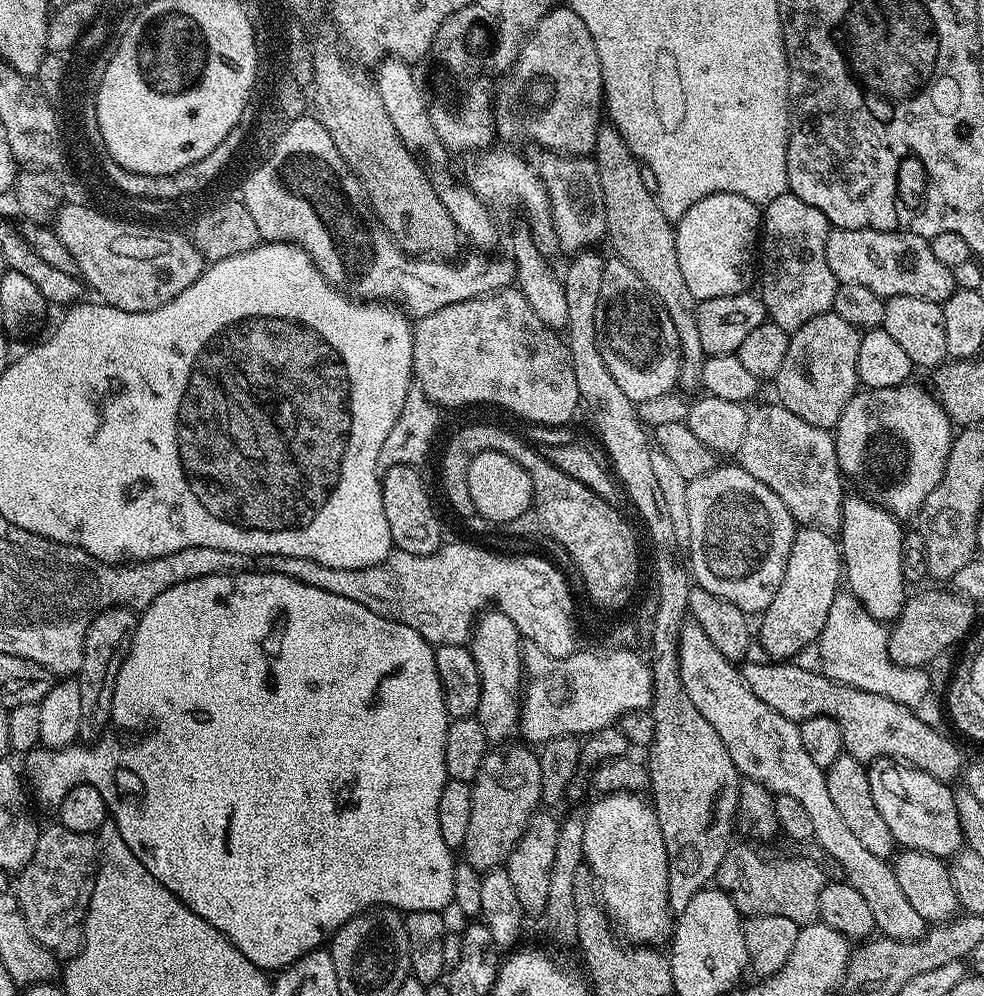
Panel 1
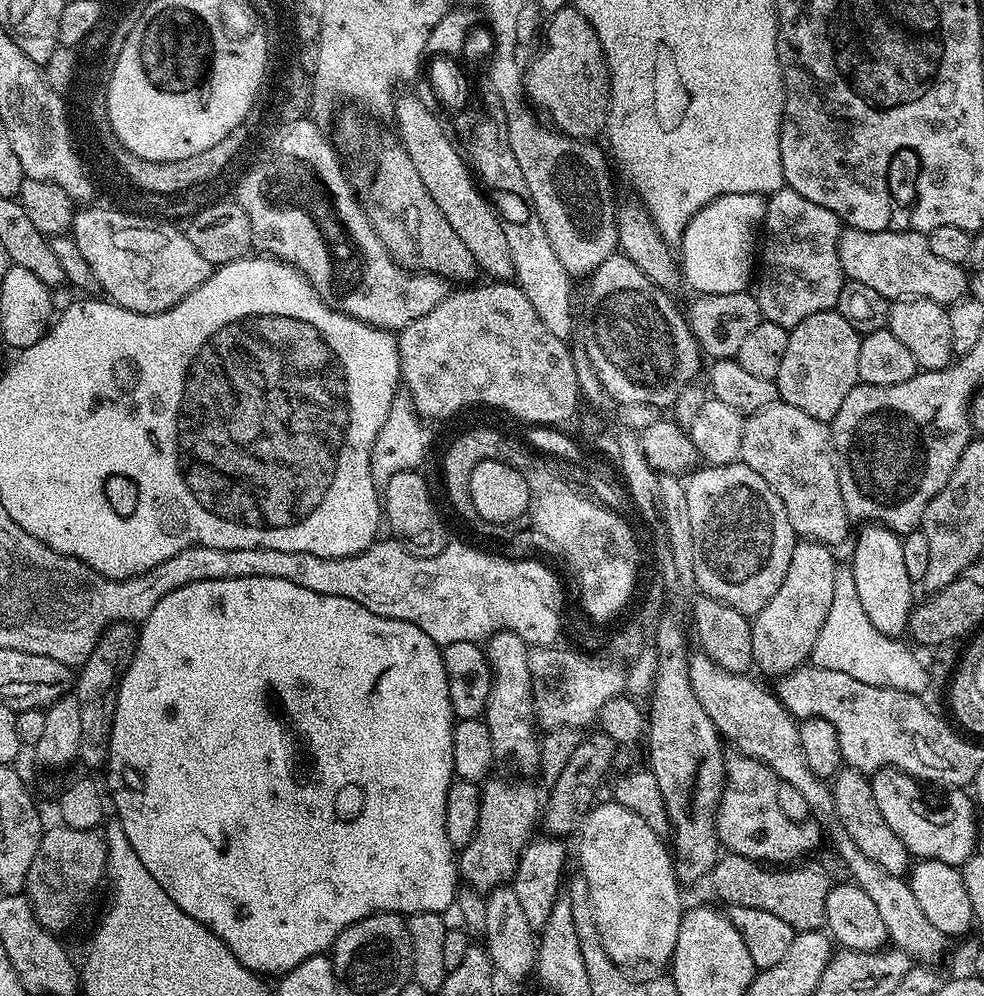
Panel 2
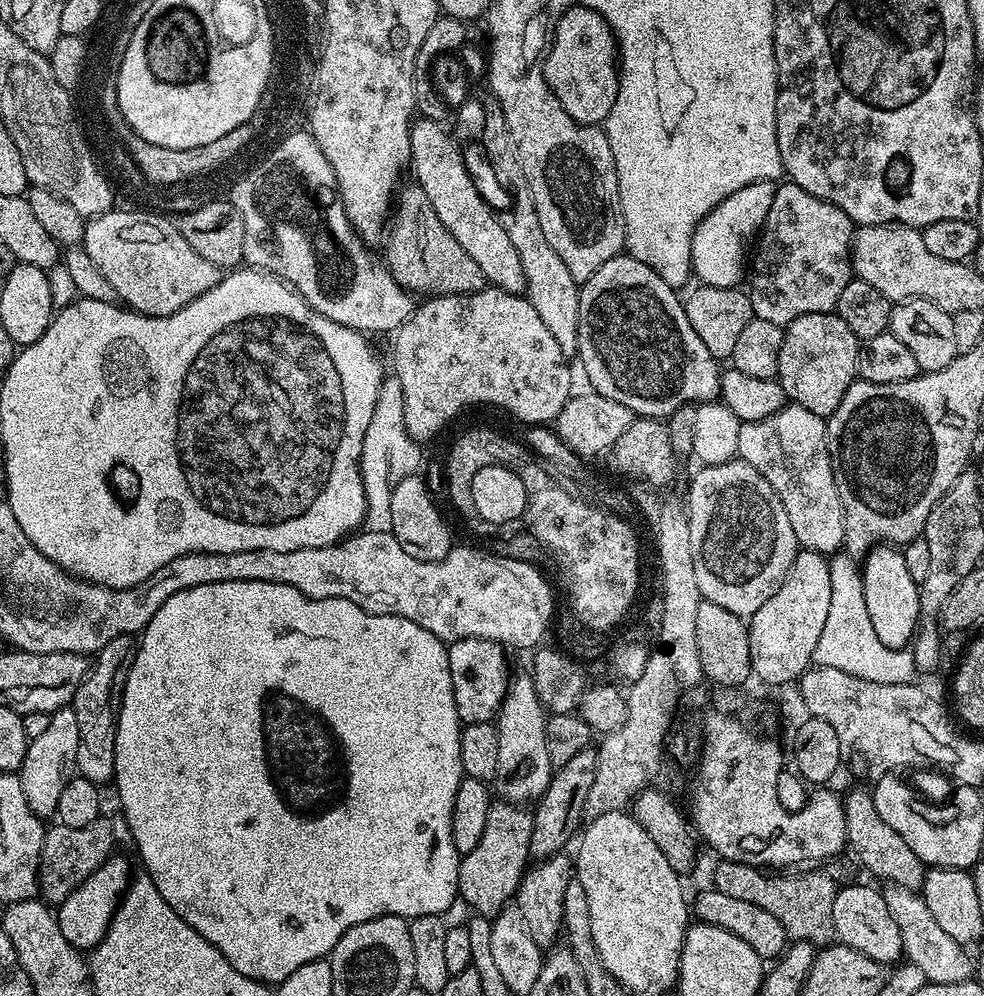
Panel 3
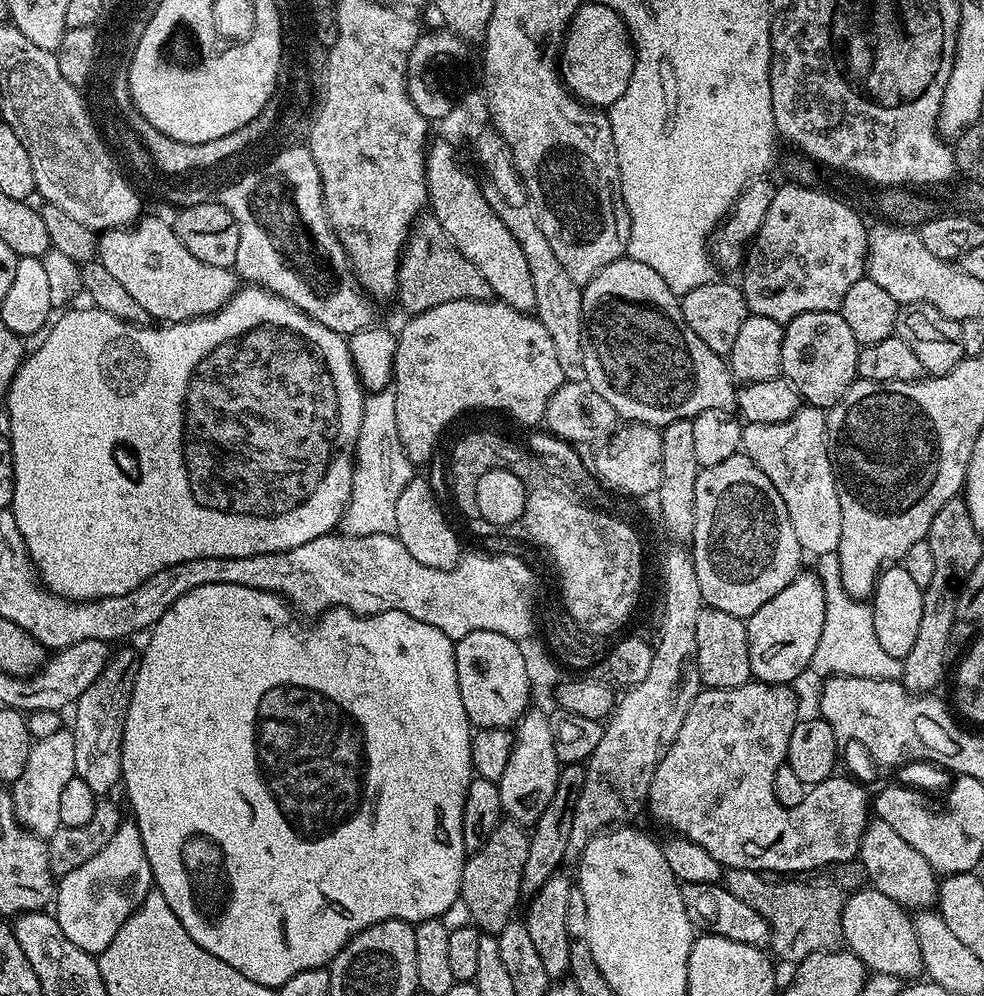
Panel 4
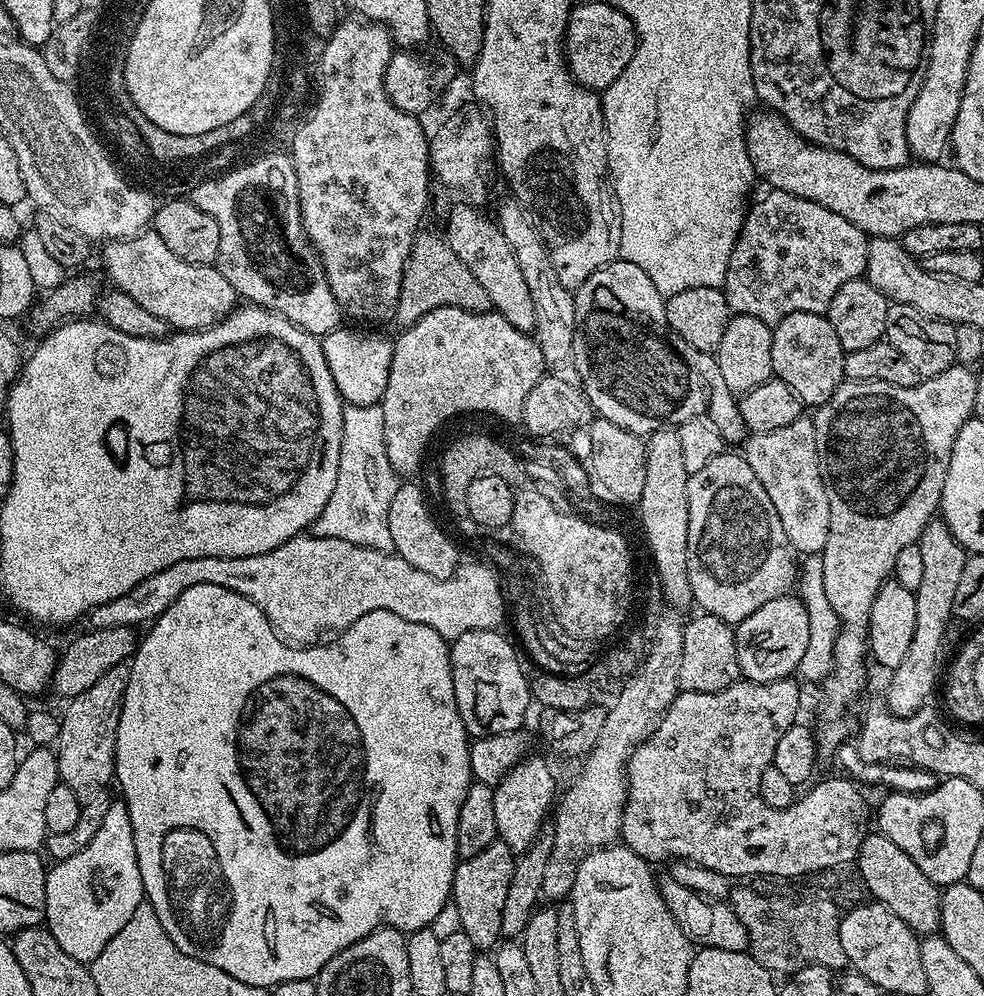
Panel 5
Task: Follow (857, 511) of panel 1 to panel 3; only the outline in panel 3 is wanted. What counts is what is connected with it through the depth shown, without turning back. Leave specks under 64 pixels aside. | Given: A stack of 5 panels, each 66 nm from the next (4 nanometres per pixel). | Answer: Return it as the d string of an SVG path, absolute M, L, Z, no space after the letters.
M877 546L863 557L862 575L864 577L864 593L866 594L866 611L870 613L870 623L878 638L891 648L908 648L913 643L916 629L920 622L920 585L910 578L906 570L906 558L903 551L896 546Z

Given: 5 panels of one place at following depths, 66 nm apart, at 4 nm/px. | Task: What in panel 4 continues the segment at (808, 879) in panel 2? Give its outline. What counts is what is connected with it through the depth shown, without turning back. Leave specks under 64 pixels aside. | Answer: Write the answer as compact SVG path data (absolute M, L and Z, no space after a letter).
M729 868L723 873L722 883L734 898L746 902L746 906L758 910L762 918L772 931L770 948L773 953L777 952L784 960L789 960L792 966L806 959L810 954L819 952L834 952L844 944L842 934L842 910L844 909L845 893L840 893L832 884L803 884L800 878L769 878L767 875L741 868Z

